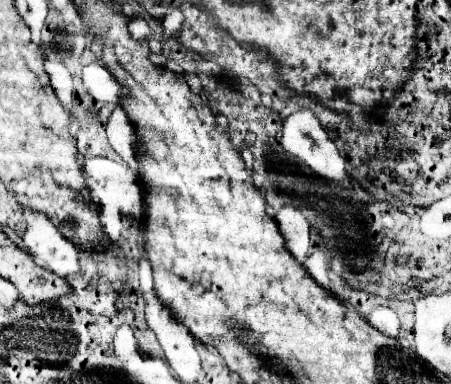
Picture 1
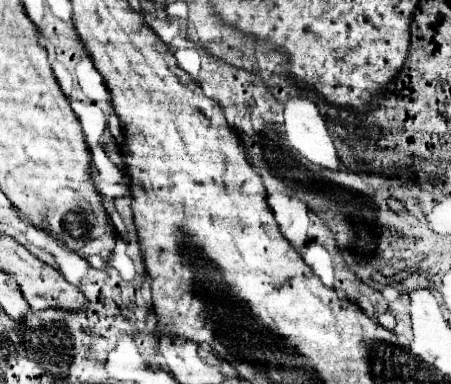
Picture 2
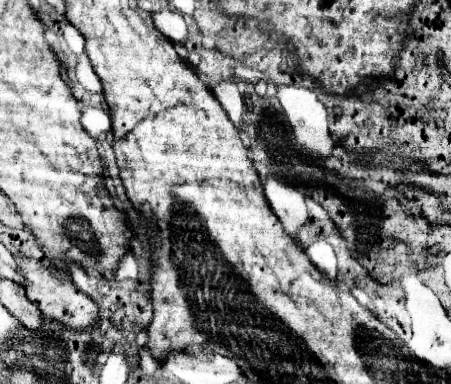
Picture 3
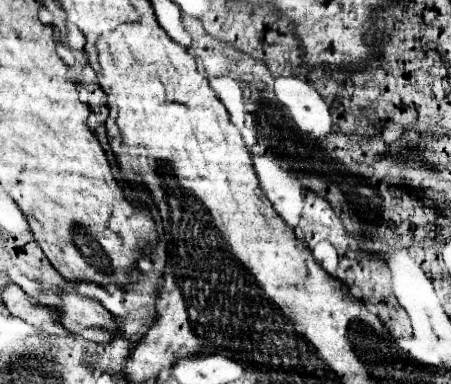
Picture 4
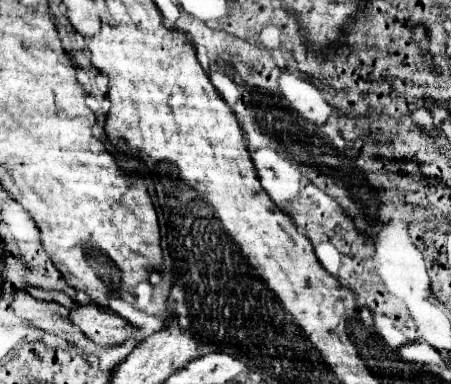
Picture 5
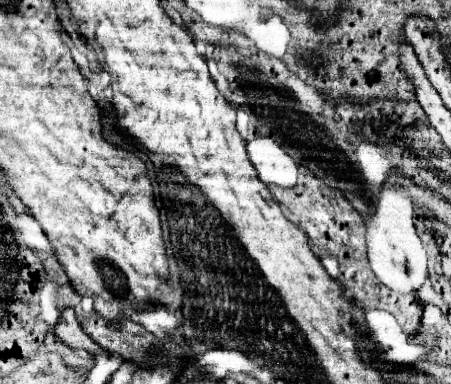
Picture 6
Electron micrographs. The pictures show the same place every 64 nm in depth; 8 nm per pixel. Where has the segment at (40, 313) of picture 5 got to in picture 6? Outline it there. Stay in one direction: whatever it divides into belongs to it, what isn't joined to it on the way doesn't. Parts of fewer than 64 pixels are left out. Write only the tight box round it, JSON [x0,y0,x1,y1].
[52,308,104,354]

